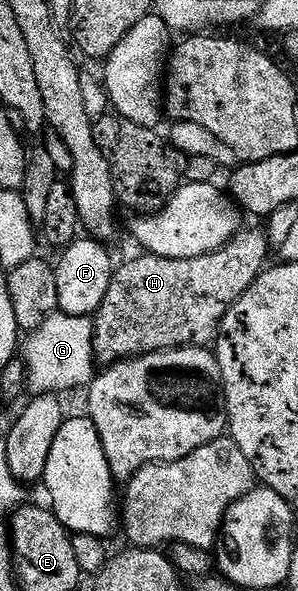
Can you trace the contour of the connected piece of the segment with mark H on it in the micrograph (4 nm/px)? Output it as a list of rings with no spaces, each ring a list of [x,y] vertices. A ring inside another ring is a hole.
[[[242,229],[225,246],[210,255],[190,259],[164,259],[148,253],[138,254],[138,259],[116,268],[110,288],[107,289],[102,305],[95,314],[93,329],[93,357],[98,364],[112,365],[122,359],[137,359],[172,347],[209,347],[216,340],[223,317],[247,293],[250,285],[266,270],[265,258],[271,244],[264,230]]]

